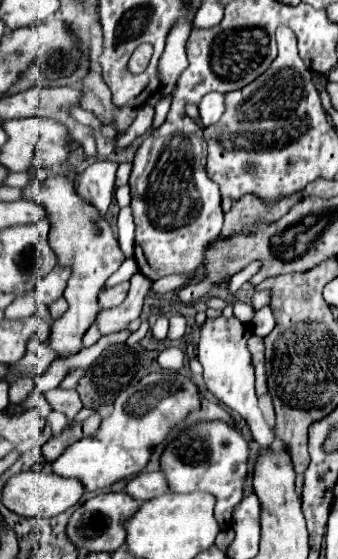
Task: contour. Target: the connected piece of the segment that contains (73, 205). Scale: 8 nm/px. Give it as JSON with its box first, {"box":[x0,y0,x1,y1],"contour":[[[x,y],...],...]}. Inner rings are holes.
{"box":[26,170,124,358],"contour":[[[60,170],[58,178],[52,178],[46,182],[34,180],[26,188],[26,198],[32,198],[34,202],[44,204],[50,216],[50,222],[52,222],[50,244],[54,252],[58,252],[58,264],[72,266],[72,276],[64,290],[64,298],[68,300],[68,310],[52,324],[50,342],[48,342],[56,358],[78,354],[84,348],[82,338],[98,314],[96,292],[100,292],[108,276],[112,276],[124,262],[124,254],[112,234],[110,224],[106,222],[106,218],[96,216],[96,210],[88,208],[88,204],[84,204],[80,196],[72,192],[72,184],[68,184],[68,178],[66,178],[68,172],[70,170]]]}

